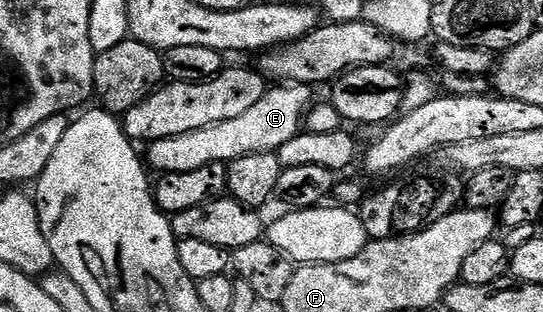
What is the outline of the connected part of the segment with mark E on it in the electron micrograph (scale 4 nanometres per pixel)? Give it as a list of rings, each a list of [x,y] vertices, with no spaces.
[[[279,83],[270,86],[259,97],[256,105],[251,105],[239,117],[231,121],[215,121],[215,125],[203,125],[203,129],[191,129],[191,133],[179,133],[175,137],[154,139],[148,144],[147,163],[154,172],[170,175],[171,173],[191,173],[202,165],[212,163],[229,164],[247,153],[277,151],[291,137],[301,134],[305,116],[315,102],[314,88],[307,83]]]

